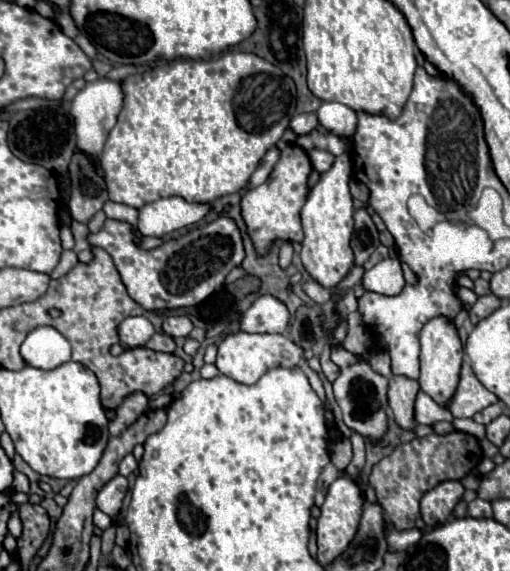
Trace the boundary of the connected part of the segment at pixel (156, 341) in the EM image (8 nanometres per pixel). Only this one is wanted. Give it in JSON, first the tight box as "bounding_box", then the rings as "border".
{"bounding_box":[146,334,176,352],"border":[[[154,334],[152,336],[152,340],[148,340],[148,344],[146,344],[150,350],[158,350],[158,352],[174,352],[174,348],[176,348],[176,344],[174,344],[174,340],[170,338],[170,336],[166,336],[166,334]]]}

